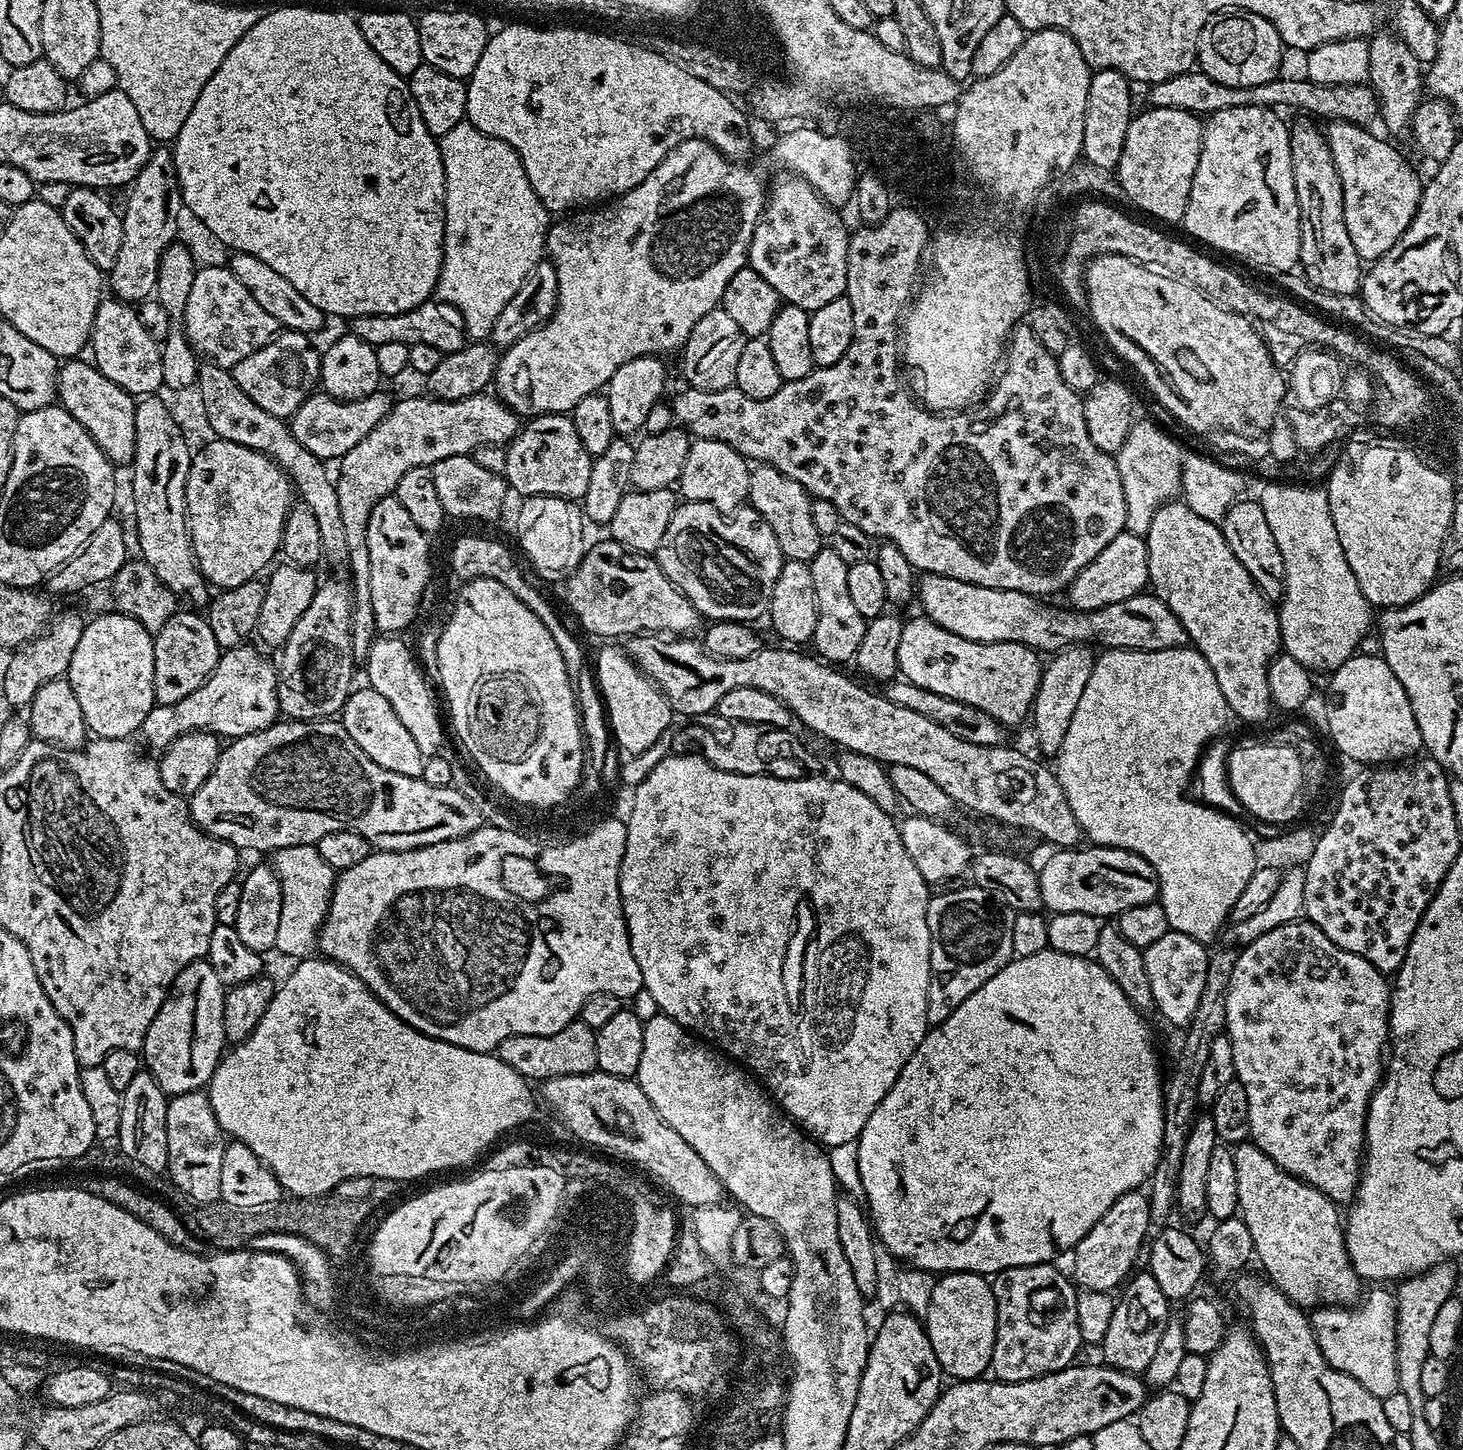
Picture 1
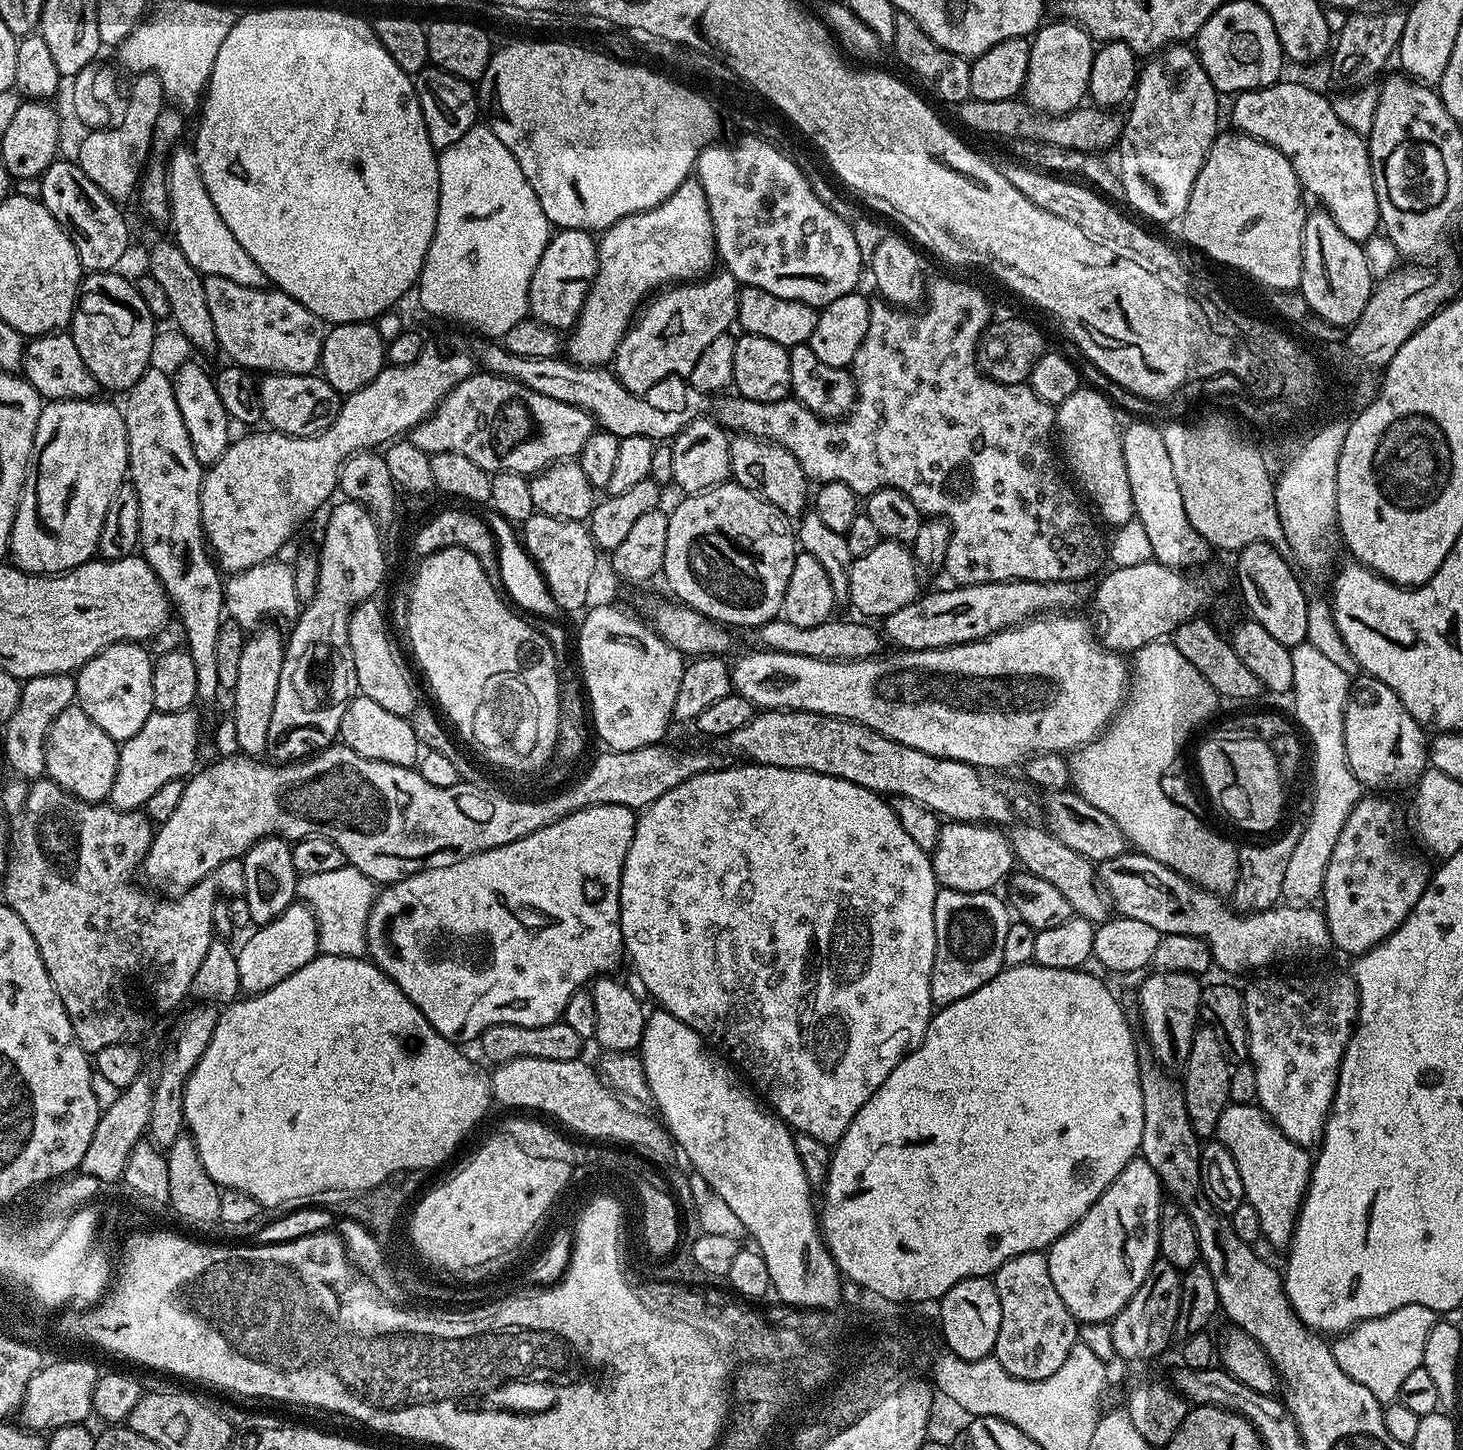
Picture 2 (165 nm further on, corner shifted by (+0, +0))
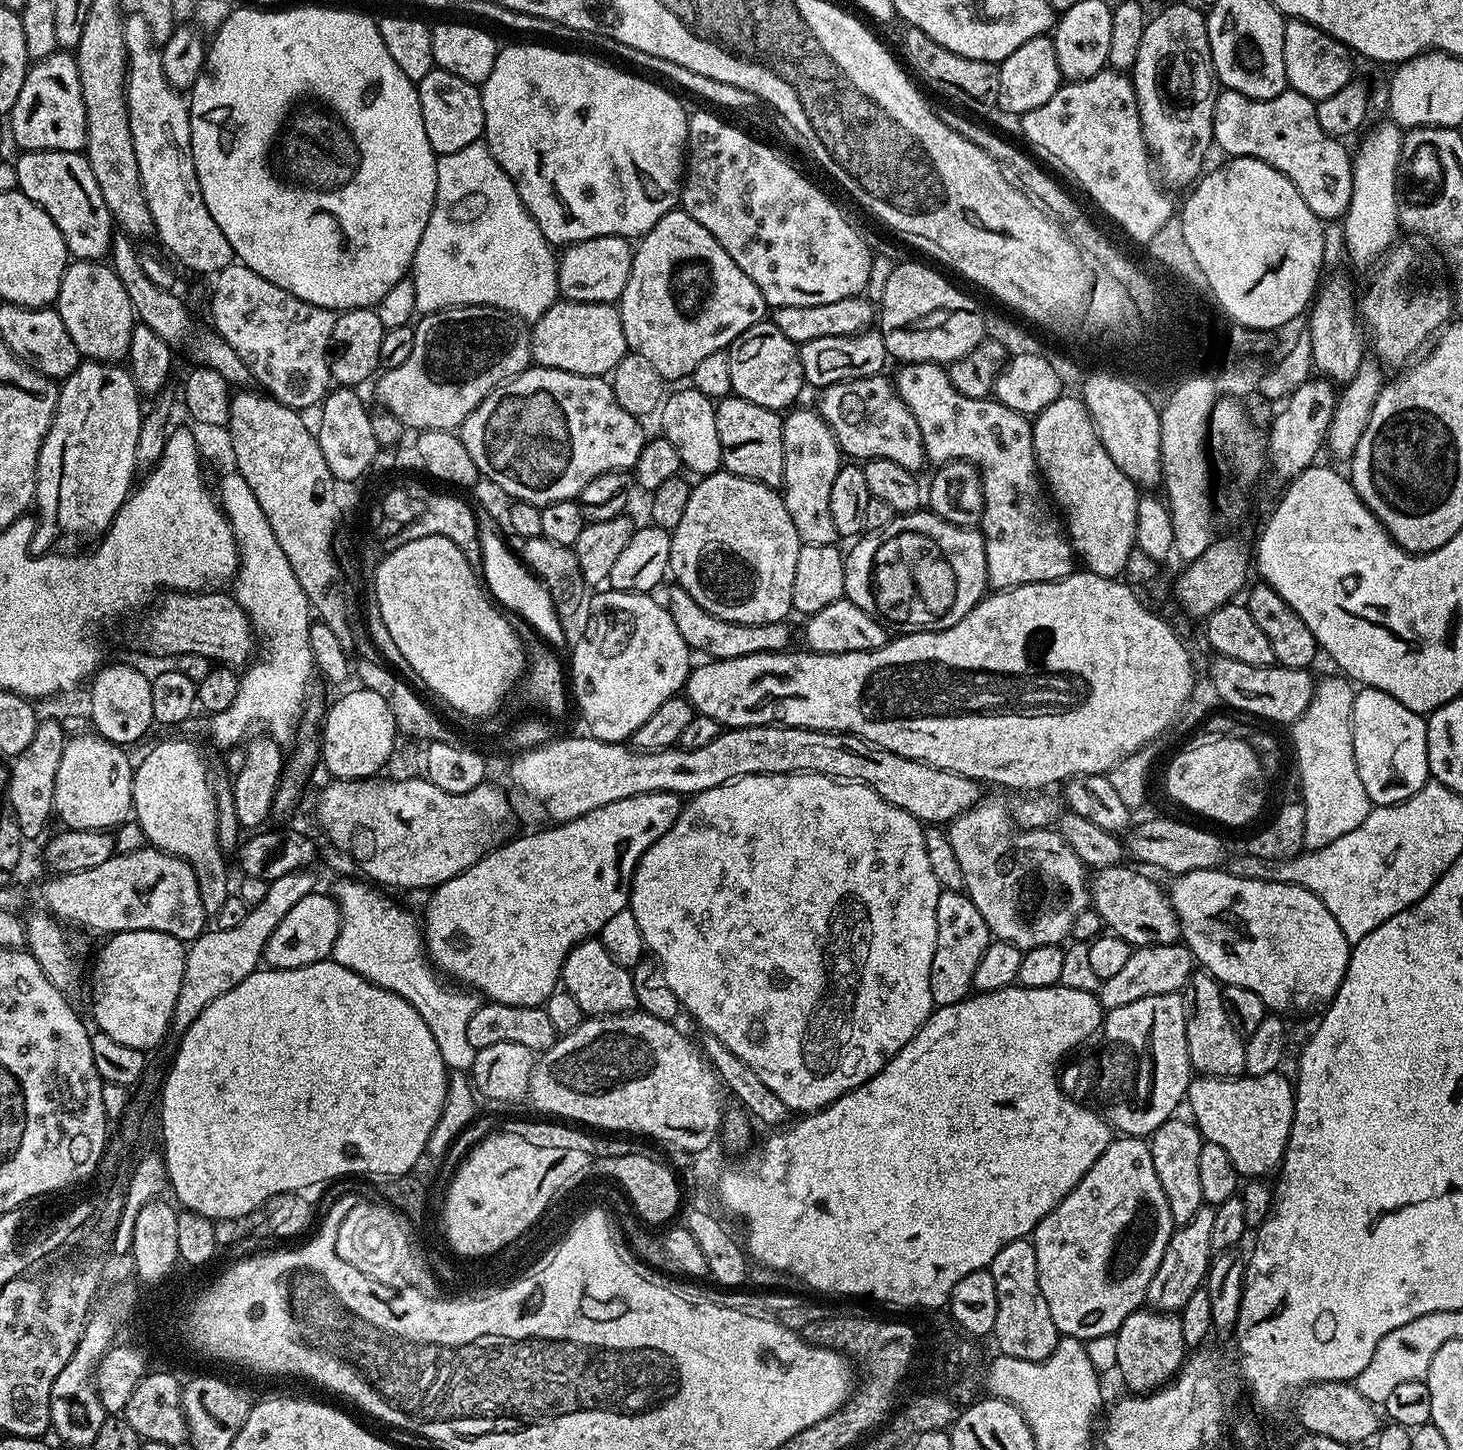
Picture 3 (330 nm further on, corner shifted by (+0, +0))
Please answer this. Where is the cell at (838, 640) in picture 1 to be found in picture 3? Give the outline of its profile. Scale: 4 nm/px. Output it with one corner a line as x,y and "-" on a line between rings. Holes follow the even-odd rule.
811,407
789,411
782,426
784,451
784,505
798,530
801,544
836,544
834,518
830,514
830,489
842,466
842,453
830,426

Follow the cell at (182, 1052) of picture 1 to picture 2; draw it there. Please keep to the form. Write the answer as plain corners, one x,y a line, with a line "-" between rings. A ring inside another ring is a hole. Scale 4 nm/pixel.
196,1006
193,1012
188,1012
176,1024
172,1032
172,1045
164,1052
164,1061
160,1064
160,1077
155,1077
152,1085
152,1105
150,1106
150,1122
146,1133
157,1148
166,1150
185,1131
184,1123
184,1083
188,1076
198,1066
210,1038
214,1034
214,1026
218,1015
212,1006

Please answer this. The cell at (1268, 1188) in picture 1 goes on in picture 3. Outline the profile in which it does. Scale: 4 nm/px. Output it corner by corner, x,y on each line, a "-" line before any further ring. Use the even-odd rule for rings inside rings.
1277,1070
1270,1074
1257,1076
1243,1075
1235,1078
1197,1075
1188,1087
1186,1108
1189,1108
1191,1119
1196,1129
1207,1143
1222,1146
1226,1154
1230,1154
1230,1162
1234,1162
1236,1171
1244,1178
1268,1178
1275,1173
1284,1161
1284,1151
1290,1138
1292,1119
1296,1113
1296,1093
1291,1079

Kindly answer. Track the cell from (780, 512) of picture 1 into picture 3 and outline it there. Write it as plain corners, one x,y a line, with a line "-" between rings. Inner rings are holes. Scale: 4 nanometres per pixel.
729,394
715,401
718,442
722,442
722,468
742,478
762,482
767,488
779,489
784,483
782,426
784,416
777,409
758,406
746,398

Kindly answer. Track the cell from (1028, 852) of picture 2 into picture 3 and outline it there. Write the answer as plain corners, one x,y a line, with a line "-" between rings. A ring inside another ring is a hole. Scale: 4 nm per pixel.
1123,863
1109,868
1095,869
1090,880
1090,904
1099,914
1103,927
1120,936
1127,944
1174,944
1181,939
1180,923
1172,909
1172,901
1148,876
1135,867
1124,868

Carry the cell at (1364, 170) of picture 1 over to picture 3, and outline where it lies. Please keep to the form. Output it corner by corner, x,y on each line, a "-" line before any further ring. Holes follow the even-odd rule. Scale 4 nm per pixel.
1231,90
1217,95
1212,115
1215,147
1229,157
1258,158
1278,170
1302,194
1302,202
1321,222
1336,222
1350,206
1352,156
1337,137
1318,126
1316,105
1302,94
1286,90
1269,100
1255,100

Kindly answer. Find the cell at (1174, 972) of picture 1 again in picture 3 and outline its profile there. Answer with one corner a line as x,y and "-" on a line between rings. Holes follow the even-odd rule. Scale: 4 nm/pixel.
1171,992
1147,996
1126,1006
1107,1009
1102,1016
1102,1036
1117,1040
1117,1045
1127,1046
1136,1060
1134,1093
1140,1105
1125,1114
1119,1131
1125,1136
1151,1137
1158,1126
1177,1115
1176,1107
1185,1103
1188,1087
1194,1079
1190,1054
1186,1050
1183,995

